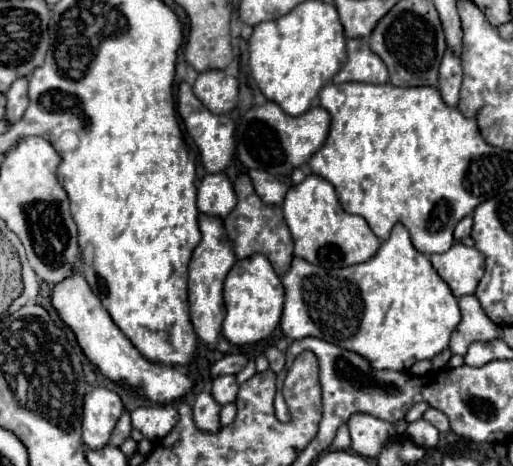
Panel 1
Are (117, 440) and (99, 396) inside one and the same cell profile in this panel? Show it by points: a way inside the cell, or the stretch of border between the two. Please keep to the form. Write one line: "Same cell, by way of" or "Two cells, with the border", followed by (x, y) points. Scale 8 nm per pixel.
Two cells, with the border (108, 444), (112, 431), (114, 430), (114, 427), (116, 426), (118, 419), (120, 419), (120, 417), (122, 416), (124, 410)

